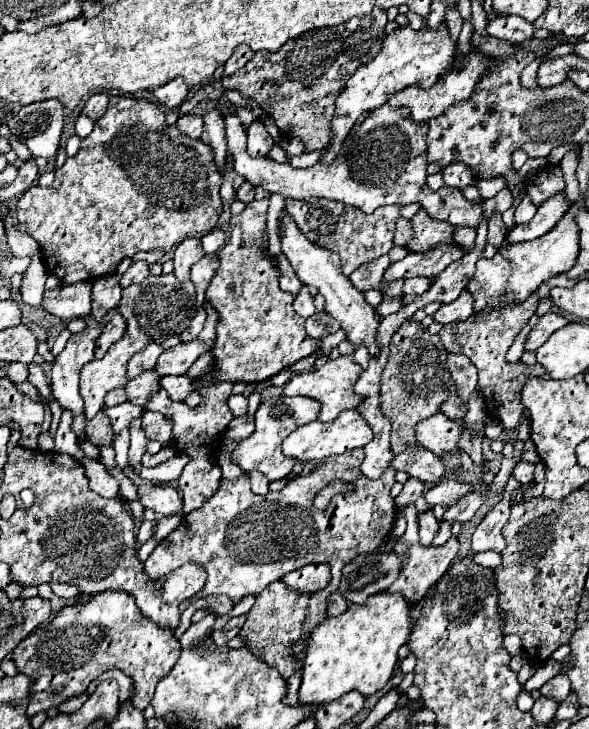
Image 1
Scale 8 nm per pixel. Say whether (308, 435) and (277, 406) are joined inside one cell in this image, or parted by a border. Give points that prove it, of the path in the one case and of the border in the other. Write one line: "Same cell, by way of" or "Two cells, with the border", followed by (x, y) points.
Two cells, with the border (299, 462), (293, 457), (286, 457), (282, 453), (282, 443), (298, 427), (303, 427), (317, 420)

